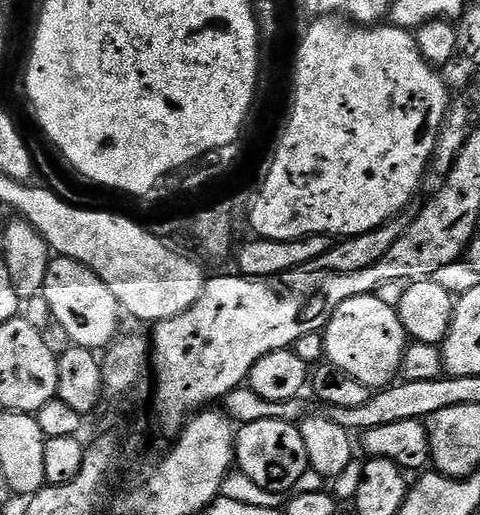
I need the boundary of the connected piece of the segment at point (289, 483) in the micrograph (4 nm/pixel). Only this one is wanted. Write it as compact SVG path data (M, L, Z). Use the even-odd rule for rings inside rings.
M274 417L245 422L236 433L234 456L243 475L273 493L289 494L303 475L311 472L308 447L304 447L301 428L289 421L277 421Z

